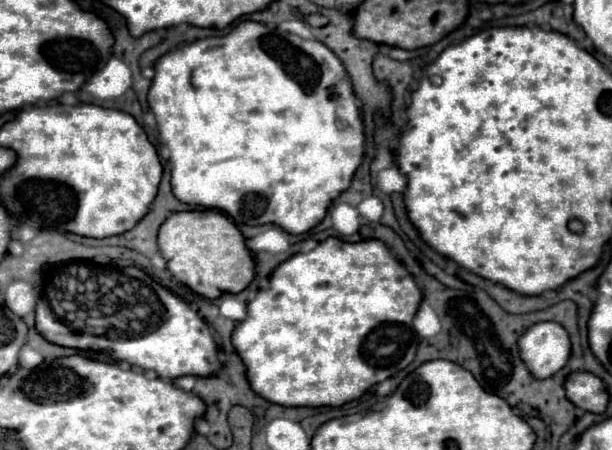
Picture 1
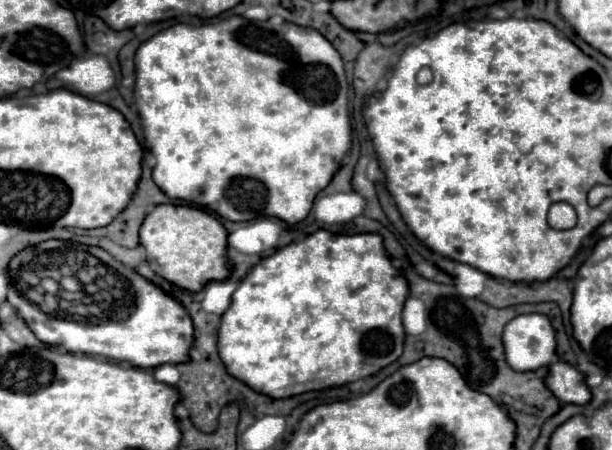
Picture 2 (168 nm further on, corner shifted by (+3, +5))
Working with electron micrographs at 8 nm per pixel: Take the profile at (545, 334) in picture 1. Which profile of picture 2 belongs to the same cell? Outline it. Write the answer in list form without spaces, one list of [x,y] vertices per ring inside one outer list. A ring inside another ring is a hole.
[[[531,313],[511,319],[503,329],[507,363],[515,371],[535,371],[551,363],[557,339],[547,315]]]

